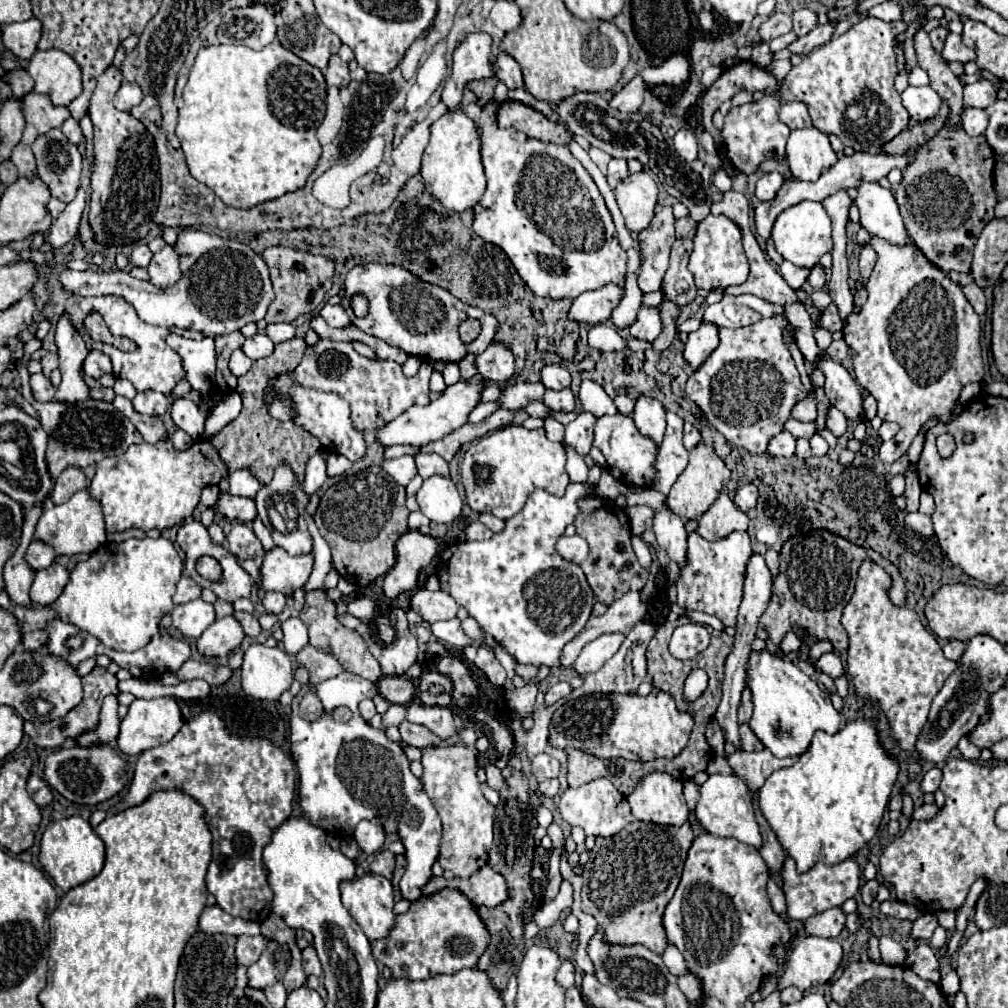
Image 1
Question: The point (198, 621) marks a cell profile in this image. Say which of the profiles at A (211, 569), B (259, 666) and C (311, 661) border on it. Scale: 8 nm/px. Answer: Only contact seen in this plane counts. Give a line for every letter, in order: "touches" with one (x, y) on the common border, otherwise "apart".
A: apart
B: apart
C: apart

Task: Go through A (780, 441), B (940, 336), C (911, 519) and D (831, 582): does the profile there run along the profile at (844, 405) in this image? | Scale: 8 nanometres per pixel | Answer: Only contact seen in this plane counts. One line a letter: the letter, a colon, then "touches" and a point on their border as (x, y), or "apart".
A: apart
B: touches (855, 378)
C: apart
D: apart

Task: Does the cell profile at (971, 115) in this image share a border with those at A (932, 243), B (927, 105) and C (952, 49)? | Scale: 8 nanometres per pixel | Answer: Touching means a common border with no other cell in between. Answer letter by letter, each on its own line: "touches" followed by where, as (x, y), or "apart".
A: touches (963, 127)
B: apart
C: apart

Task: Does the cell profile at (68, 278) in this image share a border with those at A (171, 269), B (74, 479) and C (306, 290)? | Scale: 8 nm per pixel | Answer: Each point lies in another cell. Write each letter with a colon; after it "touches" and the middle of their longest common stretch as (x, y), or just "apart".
A: touches (179, 269)
B: apart
C: touches (270, 281)

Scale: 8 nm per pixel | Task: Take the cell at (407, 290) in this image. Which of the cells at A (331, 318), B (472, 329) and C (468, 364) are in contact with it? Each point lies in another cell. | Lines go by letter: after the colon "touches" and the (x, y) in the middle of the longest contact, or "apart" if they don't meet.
A: touches (346, 313)
B: touches (476, 336)
C: touches (464, 355)

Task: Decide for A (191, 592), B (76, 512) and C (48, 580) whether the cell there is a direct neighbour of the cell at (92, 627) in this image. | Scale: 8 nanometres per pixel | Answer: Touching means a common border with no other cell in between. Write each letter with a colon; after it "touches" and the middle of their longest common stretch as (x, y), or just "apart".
A: touches (175, 590)
B: touches (98, 547)
C: touches (61, 589)

